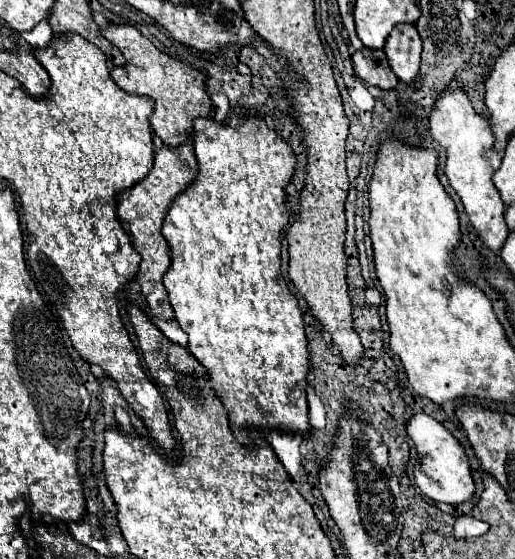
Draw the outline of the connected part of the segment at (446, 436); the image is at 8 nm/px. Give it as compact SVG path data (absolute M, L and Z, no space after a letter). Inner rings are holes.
M418 413L408 421L406 427L408 435L412 437L416 451L418 451L418 465L414 469L416 485L420 491L430 497L432 501L444 501L444 503L466 503L474 497L474 481L468 457L464 453L464 447L458 443L458 439L434 417L426 413Z

